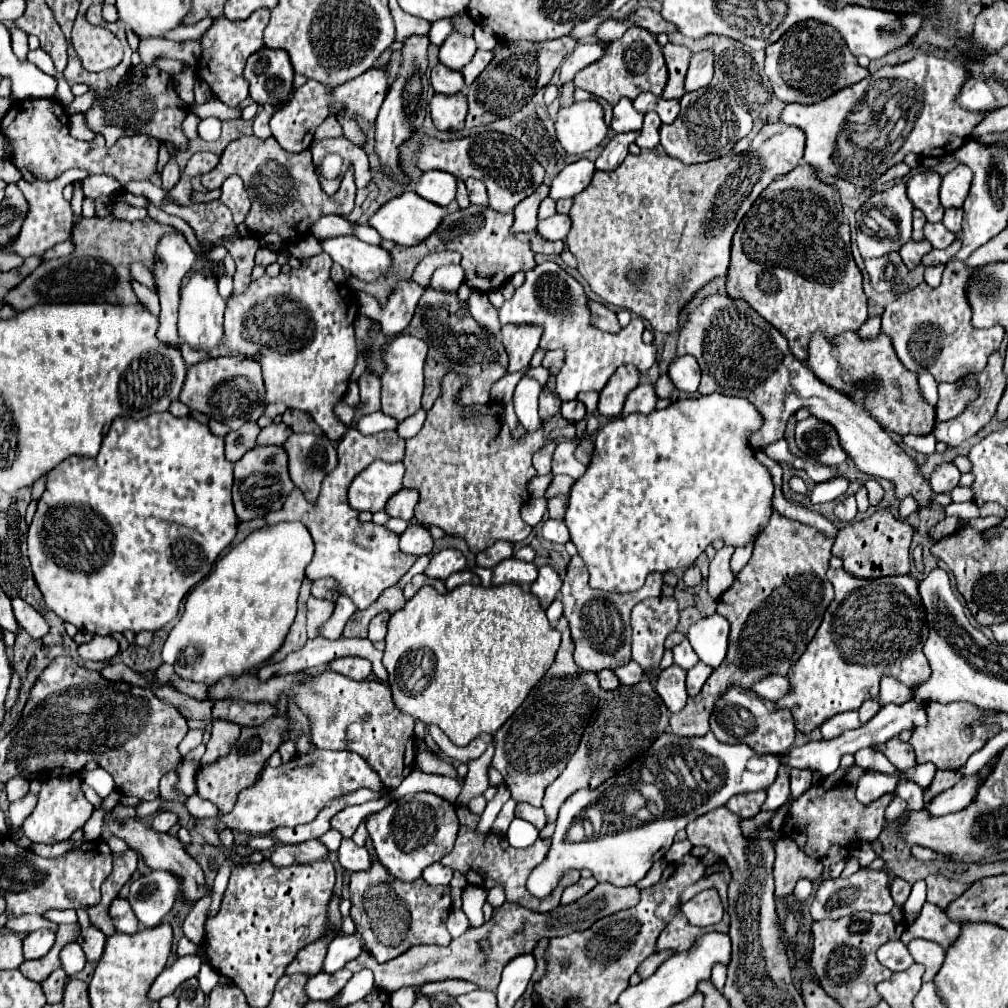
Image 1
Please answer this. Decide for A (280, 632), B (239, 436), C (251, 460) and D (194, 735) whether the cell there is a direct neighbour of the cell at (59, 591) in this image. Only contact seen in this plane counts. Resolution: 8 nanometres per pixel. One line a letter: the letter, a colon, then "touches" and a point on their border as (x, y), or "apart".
A: touches (194, 586)
B: touches (224, 453)
C: touches (231, 493)
D: apart

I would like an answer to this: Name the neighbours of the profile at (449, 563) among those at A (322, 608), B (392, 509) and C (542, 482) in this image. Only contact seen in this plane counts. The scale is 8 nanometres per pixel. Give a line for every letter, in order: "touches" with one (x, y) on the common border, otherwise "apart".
A: apart
B: apart
C: apart

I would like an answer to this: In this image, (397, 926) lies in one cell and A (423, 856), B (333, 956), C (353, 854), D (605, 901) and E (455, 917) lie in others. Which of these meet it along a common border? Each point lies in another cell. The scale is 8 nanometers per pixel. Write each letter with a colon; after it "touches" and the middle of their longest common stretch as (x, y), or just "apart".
A: touches (386, 868)
B: touches (360, 937)
C: touches (369, 861)
D: touches (407, 950)
E: touches (446, 923)

